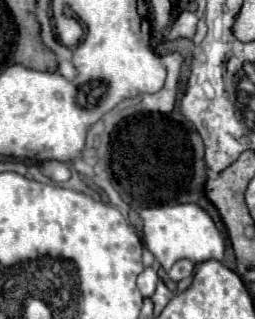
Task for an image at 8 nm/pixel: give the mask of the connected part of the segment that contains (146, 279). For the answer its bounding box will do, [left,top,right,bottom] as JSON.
[138,267,158,297]

